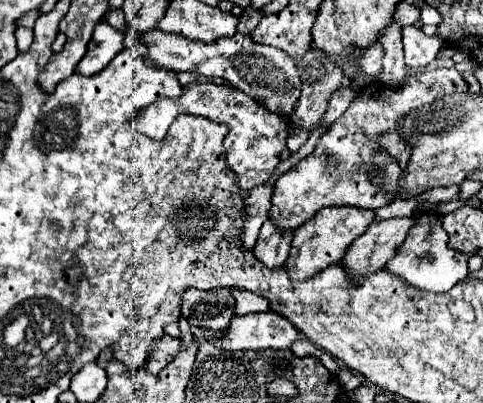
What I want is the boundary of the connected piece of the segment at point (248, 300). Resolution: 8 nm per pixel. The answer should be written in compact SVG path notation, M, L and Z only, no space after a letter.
M234 290L232 294L234 294L234 298L236 298L236 310L234 310L236 316L242 316L242 314L254 314L254 312L266 312L266 310L270 310L266 298L258 296L258 294L254 294L254 292L248 292L248 290L238 292L238 290Z

